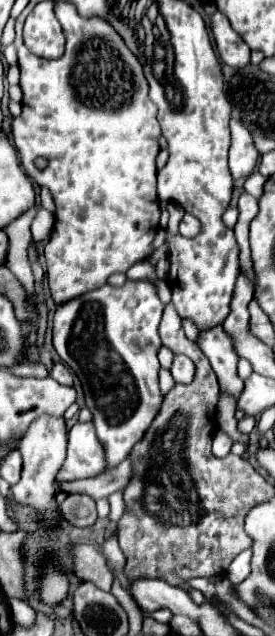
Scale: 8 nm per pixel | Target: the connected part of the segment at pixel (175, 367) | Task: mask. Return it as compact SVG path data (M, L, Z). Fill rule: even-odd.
M176 354L170 372L172 372L174 380L180 382L180 384L192 382L192 378L194 378L194 362L184 354Z

